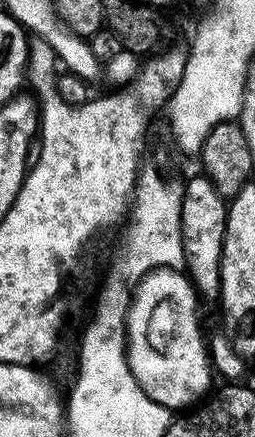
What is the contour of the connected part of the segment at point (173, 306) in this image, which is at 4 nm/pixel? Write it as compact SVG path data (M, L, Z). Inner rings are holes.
M156 267L136 287L131 308L127 314L131 372L135 374L137 382L142 385L144 393L168 409L190 408L208 394L207 386L211 383L211 375L213 376L213 364L209 358L209 347L205 342L205 335L203 339L203 327L199 324L198 302L200 303L197 292L190 278L182 270Z

